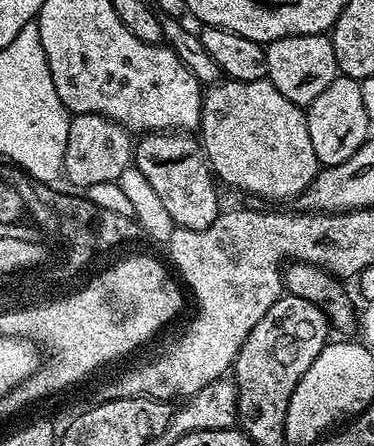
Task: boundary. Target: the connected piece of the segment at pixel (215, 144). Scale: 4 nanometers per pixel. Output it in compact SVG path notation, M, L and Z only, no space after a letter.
M267 78L249 82L221 80L207 87L198 138L213 175L221 183L260 198L299 199L322 169L310 140L307 113L286 100Z

